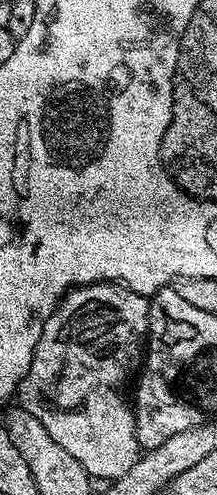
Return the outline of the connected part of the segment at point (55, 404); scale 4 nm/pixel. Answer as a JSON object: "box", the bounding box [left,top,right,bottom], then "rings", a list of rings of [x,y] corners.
{"box":[17,281,150,479],"rings":[[[98,281],[67,290],[45,323],[33,351],[31,369],[17,390],[18,400],[23,400],[20,401],[22,408],[35,416],[41,427],[53,435],[53,443],[61,443],[92,478],[114,479],[125,475],[141,456],[135,434],[135,410],[128,394],[127,397],[123,394],[123,388],[131,372],[133,377],[144,360],[150,310],[148,298],[118,281]]]}

